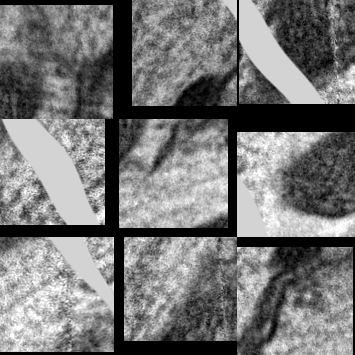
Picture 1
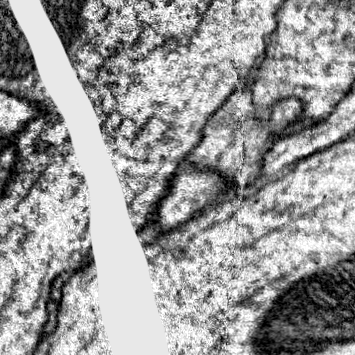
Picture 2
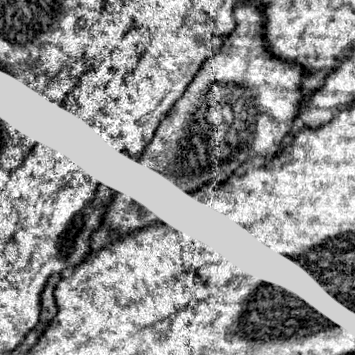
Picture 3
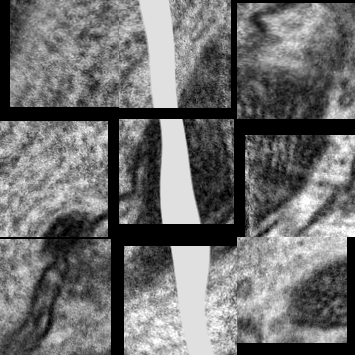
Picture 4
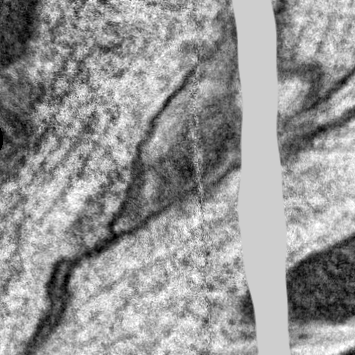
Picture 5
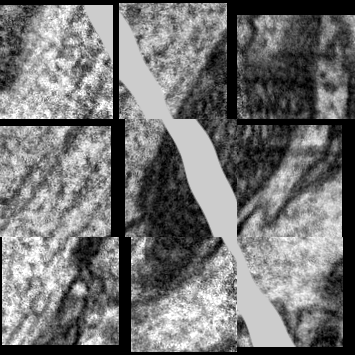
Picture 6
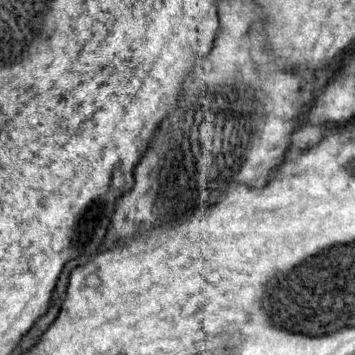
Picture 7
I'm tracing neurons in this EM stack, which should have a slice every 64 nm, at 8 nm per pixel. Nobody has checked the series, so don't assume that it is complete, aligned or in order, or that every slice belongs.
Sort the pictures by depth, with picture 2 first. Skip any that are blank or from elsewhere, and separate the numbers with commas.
2, 5, 3, 7, 1, 4, 6

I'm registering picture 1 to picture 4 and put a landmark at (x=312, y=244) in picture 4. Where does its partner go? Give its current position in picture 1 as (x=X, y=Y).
(x=174, y=216)

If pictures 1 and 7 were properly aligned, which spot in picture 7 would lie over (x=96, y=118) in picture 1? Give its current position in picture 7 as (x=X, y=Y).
(x=325, y=122)

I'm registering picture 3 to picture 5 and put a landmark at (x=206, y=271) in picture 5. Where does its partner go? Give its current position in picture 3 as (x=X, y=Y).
(x=192, y=293)

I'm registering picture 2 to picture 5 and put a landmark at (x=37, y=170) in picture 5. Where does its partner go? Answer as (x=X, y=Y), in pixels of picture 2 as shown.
(x=29, y=188)

